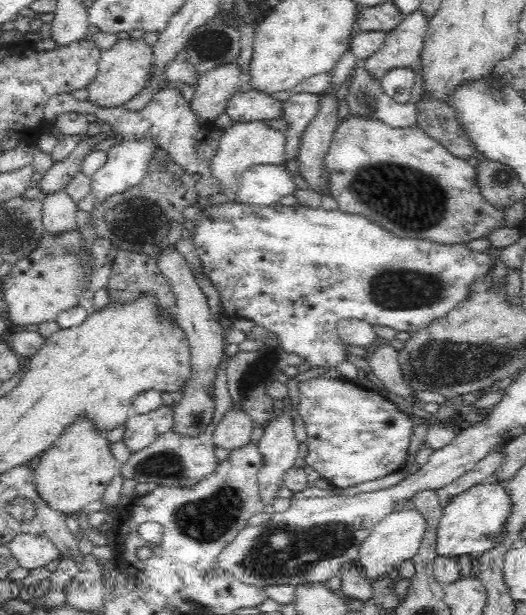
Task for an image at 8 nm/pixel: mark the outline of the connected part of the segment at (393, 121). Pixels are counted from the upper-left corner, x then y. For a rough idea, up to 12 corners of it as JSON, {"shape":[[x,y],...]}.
{"shape":[[361,69],[346,97],[349,115],[393,129],[416,128],[416,106],[394,102]]}

